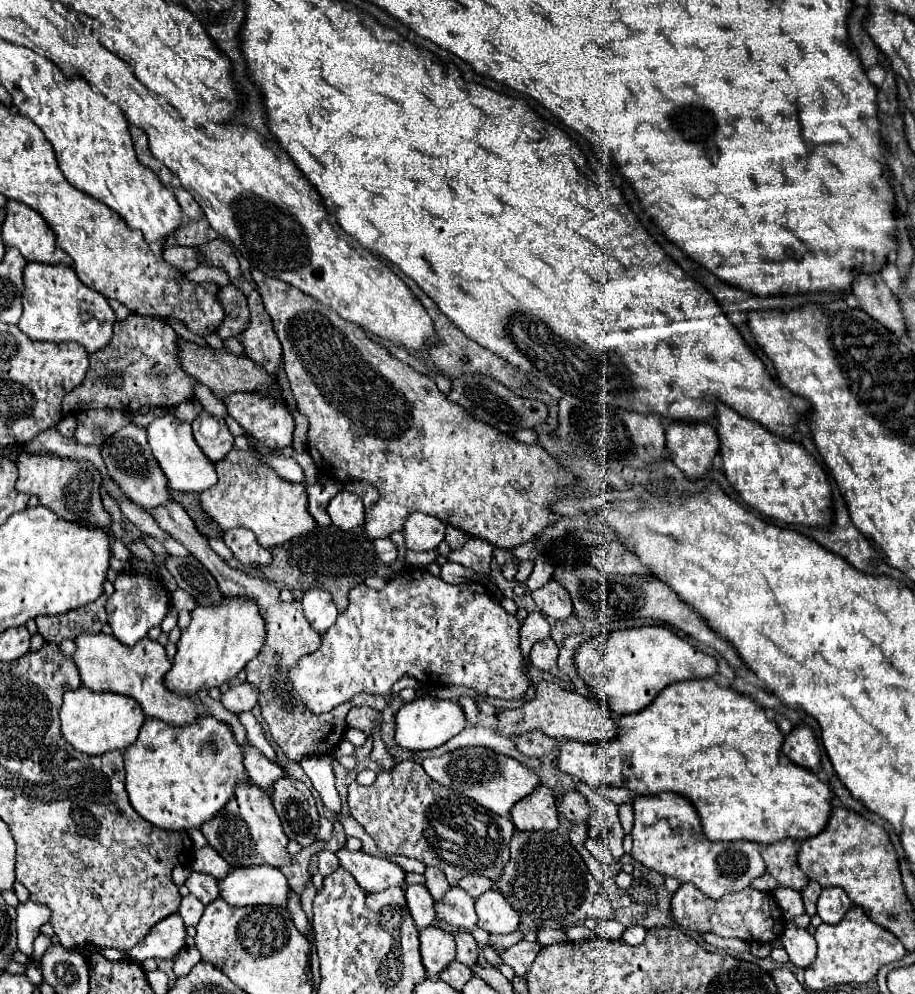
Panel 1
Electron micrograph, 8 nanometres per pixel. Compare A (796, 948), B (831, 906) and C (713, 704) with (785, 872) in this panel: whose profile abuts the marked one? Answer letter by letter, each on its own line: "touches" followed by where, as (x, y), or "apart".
A: apart
B: apart
C: touches (781, 839)

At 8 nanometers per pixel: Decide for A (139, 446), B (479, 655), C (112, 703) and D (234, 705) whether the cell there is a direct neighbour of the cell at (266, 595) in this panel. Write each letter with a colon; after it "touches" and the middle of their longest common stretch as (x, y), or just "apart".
A: touches (159, 505)
B: touches (304, 702)
C: apart
D: touches (256, 689)

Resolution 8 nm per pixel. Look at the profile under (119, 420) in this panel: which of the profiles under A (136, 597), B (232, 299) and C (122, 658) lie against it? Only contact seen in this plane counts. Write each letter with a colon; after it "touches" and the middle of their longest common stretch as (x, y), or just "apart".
A: apart
B: apart
C: apart

